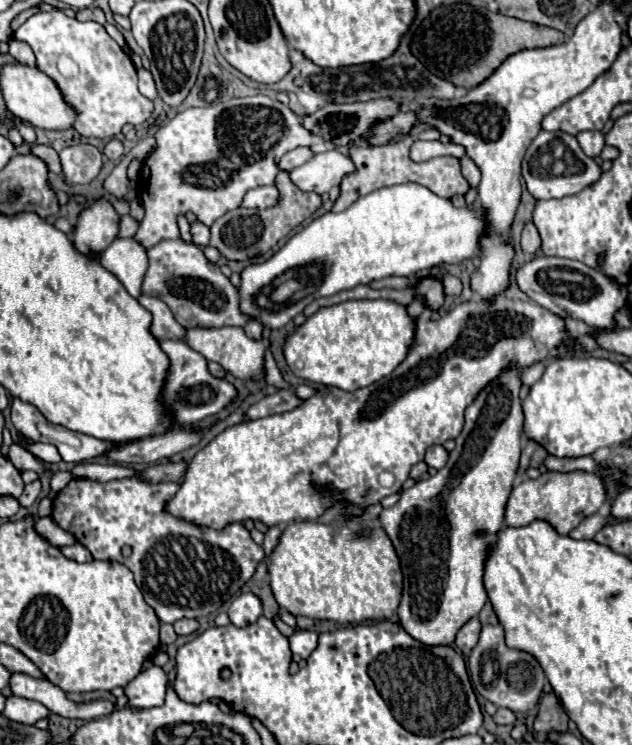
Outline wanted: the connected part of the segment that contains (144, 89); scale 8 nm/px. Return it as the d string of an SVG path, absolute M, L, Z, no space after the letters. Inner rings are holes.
M140 69L138 71L138 79L140 79L140 83L138 83L138 87L140 87L140 93L144 95L144 97L148 97L148 99L156 99L156 87L154 87L154 79L152 79L152 75L146 71L146 69Z

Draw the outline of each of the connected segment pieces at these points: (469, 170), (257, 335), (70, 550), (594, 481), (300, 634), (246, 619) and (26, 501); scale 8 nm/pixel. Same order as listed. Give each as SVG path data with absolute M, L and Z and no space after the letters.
M464 155L464 157L460 159L460 165L462 165L462 175L464 175L470 187L477 188L481 180L481 172L478 171L478 167L474 165L474 161Z
M258 319L248 321L248 323L246 323L246 327L244 327L246 335L248 335L248 337L252 337L254 341L260 341L260 339L262 339L262 329L264 329L264 325L262 325Z
M74 543L74 545L68 545L68 547L60 547L60 551L62 551L62 555L64 555L64 557L74 559L74 561L78 561L78 563L92 561L90 551L88 551L84 545L80 545L80 543Z
M546 471L538 479L524 479L512 489L506 505L504 527L526 527L538 519L550 523L556 529L556 533L568 535L572 529L580 525L584 517L598 511L604 501L606 501L606 489L598 475L584 471L574 471L574 473Z
M296 629L296 633L290 637L290 649L292 649L292 659L300 663L302 659L308 659L310 653L318 647L318 633L316 631L302 631Z
M242 593L228 609L228 617L236 627L246 627L262 615L262 601L254 593Z
M34 481L34 483L26 485L24 493L18 497L18 503L20 503L22 507L30 507L30 505L36 501L38 493L40 493L40 481Z

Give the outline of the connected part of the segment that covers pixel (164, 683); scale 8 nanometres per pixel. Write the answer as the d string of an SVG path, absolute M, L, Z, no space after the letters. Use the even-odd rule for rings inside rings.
M150 667L142 671L136 679L126 685L126 695L130 697L130 707L148 709L162 707L168 691L168 677L160 667Z

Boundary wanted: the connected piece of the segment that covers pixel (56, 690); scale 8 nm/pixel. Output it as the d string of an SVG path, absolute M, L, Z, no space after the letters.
M12 673L12 683L10 689L18 697L34 699L46 705L52 713L64 717L64 719L96 719L104 717L114 711L114 703L110 699L96 699L96 701L84 701L76 703L68 699L68 695L48 679L38 679L30 677L24 673Z

